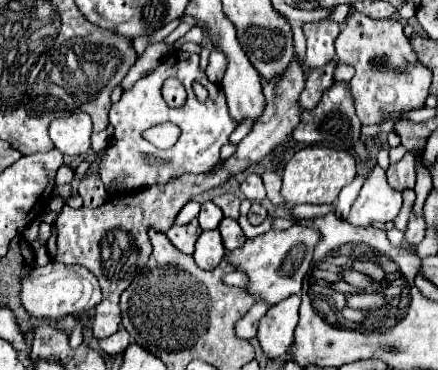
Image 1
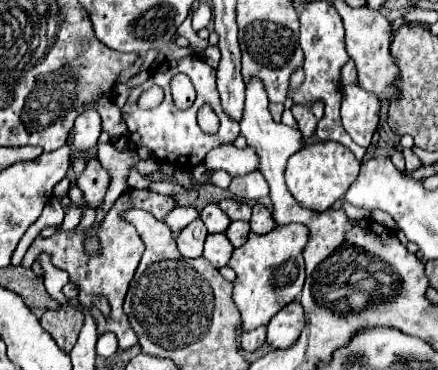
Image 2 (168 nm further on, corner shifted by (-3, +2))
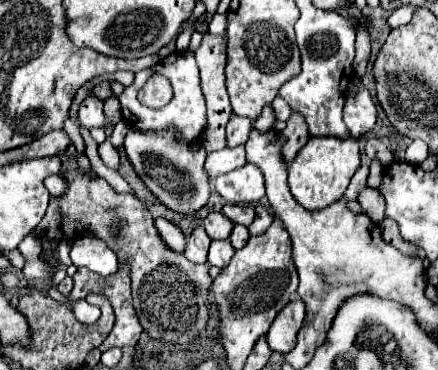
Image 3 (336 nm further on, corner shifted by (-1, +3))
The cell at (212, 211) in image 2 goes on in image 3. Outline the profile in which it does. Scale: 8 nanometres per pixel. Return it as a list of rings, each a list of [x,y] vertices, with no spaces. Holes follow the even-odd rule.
[[[210,212],[208,218],[204,220],[204,230],[212,240],[226,240],[232,232],[234,224],[222,216],[222,212]]]

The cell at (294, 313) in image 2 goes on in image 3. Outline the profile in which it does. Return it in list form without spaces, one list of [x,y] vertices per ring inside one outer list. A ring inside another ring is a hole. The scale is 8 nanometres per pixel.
[[[300,298],[290,300],[290,304],[286,304],[282,312],[278,312],[274,324],[266,334],[270,350],[288,354],[296,346],[296,334],[304,322],[304,316],[306,316],[304,302]]]

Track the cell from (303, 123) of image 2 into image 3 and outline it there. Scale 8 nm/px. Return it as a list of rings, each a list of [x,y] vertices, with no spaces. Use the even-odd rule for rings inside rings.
[[[296,112],[288,118],[286,122],[286,128],[282,130],[282,134],[278,136],[284,140],[284,146],[282,146],[282,158],[286,164],[290,164],[296,154],[300,152],[300,148],[308,142],[310,134],[308,134],[308,128],[306,128],[306,120],[302,120],[302,116],[298,116]]]

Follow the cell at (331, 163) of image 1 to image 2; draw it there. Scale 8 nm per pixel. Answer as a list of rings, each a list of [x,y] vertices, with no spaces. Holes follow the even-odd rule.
[[[310,141],[300,151],[288,159],[286,185],[294,199],[312,211],[326,211],[332,207],[346,191],[348,185],[358,177],[360,163],[350,149],[334,141]]]

